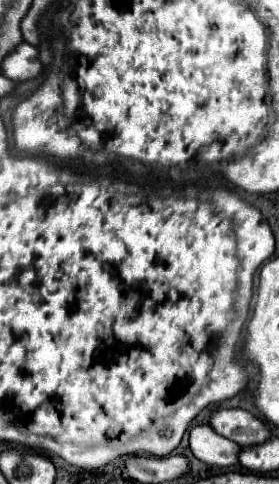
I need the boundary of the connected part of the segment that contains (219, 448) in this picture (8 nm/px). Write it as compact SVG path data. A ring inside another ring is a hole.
M196 425L190 431L190 449L196 459L214 467L232 467L238 463L240 447L218 435L210 425Z

